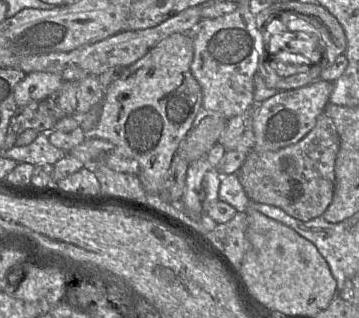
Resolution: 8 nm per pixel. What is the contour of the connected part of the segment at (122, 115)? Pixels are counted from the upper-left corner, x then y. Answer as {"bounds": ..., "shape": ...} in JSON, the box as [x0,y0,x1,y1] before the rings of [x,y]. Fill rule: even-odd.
{"bounds":[87,33,205,194],"shape":[[[174,33],[128,66],[123,75],[105,90],[99,121],[91,136],[87,136],[108,140],[119,149],[120,155],[136,160],[140,167],[137,176],[148,194],[161,194],[168,189],[169,170],[176,150],[205,113],[201,86],[190,70],[193,56],[194,46],[189,35]]]}

